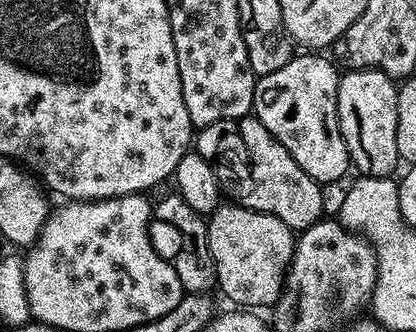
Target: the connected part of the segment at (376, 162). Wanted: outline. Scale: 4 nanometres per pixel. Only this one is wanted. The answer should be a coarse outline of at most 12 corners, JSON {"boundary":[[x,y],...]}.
{"boundary":[[376,70],[337,82],[349,163],[381,180],[399,165],[397,88]]}

